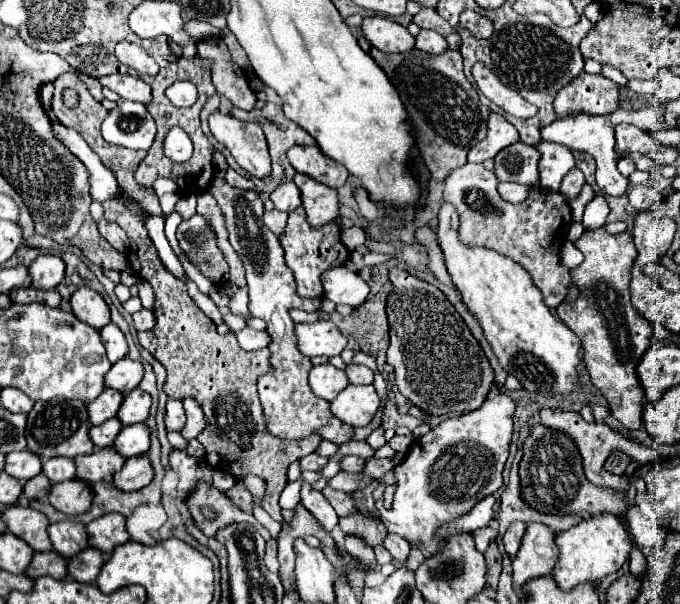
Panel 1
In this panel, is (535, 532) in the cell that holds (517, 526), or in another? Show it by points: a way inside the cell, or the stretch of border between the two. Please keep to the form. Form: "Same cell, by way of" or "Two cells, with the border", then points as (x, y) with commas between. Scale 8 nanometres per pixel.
Two cells, with the border (511, 558), (514, 558), (518, 554), (524, 533), (526, 532), (525, 522)

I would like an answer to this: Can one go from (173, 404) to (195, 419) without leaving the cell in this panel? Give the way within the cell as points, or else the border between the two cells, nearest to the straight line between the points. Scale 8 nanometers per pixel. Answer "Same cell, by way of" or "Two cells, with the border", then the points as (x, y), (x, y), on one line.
Two cells, with the border (182, 434), (182, 431), (186, 426), (186, 414), (183, 406), (183, 400)

